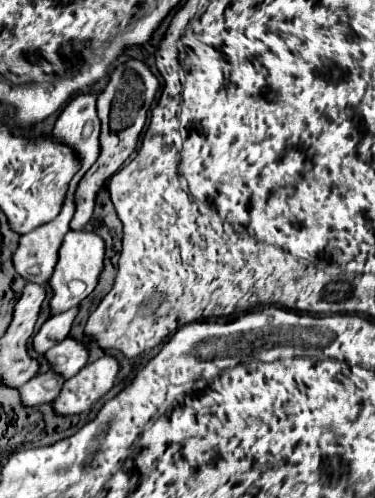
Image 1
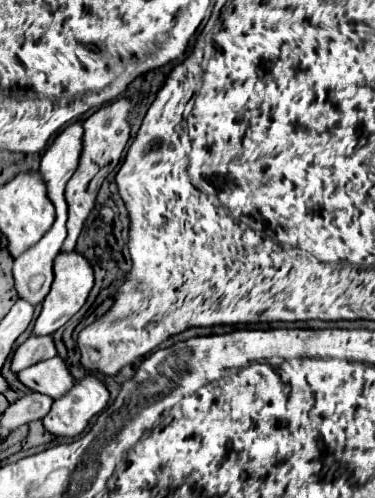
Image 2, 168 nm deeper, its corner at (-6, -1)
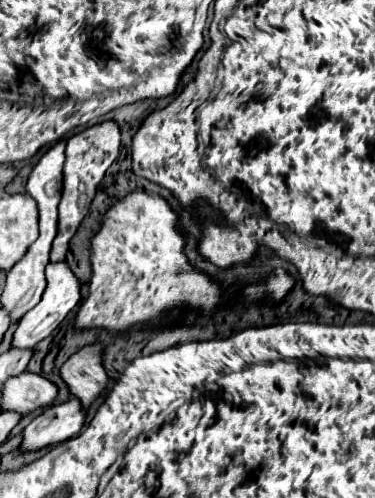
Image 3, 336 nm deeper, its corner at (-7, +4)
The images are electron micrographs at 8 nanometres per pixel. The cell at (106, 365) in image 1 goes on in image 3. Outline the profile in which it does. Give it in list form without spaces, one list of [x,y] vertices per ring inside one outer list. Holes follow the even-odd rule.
[[[70,397],[62,405],[50,405],[38,417],[34,417],[32,423],[24,429],[22,441],[16,451],[20,455],[26,455],[68,441],[82,431],[84,417],[86,411],[74,397]]]

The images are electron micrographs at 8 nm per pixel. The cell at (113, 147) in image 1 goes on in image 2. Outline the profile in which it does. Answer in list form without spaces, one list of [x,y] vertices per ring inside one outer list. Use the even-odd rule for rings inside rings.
[[[121,96],[109,104],[105,104],[103,108],[95,110],[83,124],[85,128],[85,136],[83,136],[83,154],[81,154],[81,162],[75,170],[75,176],[69,180],[67,188],[65,188],[65,200],[69,204],[69,220],[67,220],[67,238],[65,238],[65,244],[61,250],[69,252],[75,248],[77,244],[77,238],[83,230],[83,224],[87,220],[87,216],[91,214],[93,206],[95,206],[95,198],[97,198],[97,192],[103,184],[103,180],[115,170],[115,166],[119,164],[121,160],[121,154],[131,138],[131,124],[129,124],[129,114],[131,114],[131,108],[133,108],[133,102],[135,98],[127,98],[127,96]]]

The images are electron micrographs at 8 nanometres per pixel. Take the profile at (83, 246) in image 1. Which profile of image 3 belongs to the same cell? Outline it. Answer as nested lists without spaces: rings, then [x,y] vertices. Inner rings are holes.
[[[48,263],[48,267],[46,267],[46,289],[44,289],[42,301],[20,319],[20,323],[14,331],[12,347],[32,349],[38,341],[46,339],[66,319],[66,315],[76,307],[78,301],[80,301],[80,281],[76,279],[76,275],[68,269],[66,263]]]

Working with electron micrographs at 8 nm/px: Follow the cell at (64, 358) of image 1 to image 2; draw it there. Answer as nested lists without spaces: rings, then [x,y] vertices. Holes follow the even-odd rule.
[[[53,356],[51,360],[43,360],[19,372],[19,380],[35,392],[47,394],[53,400],[61,398],[75,384],[67,360],[61,356]]]

